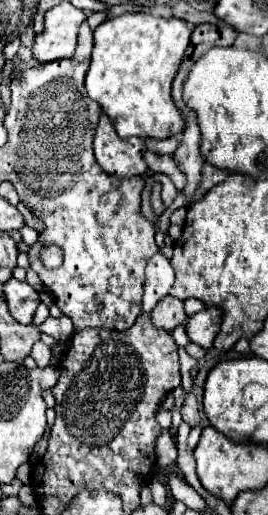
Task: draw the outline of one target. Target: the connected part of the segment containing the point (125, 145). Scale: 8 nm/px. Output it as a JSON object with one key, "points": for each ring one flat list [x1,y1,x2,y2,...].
{"points":[[106,114,100,116,100,124,94,136,94,154,102,170,118,178,142,176,148,170,142,158,144,150,146,144,142,138,120,140,108,116]]}

